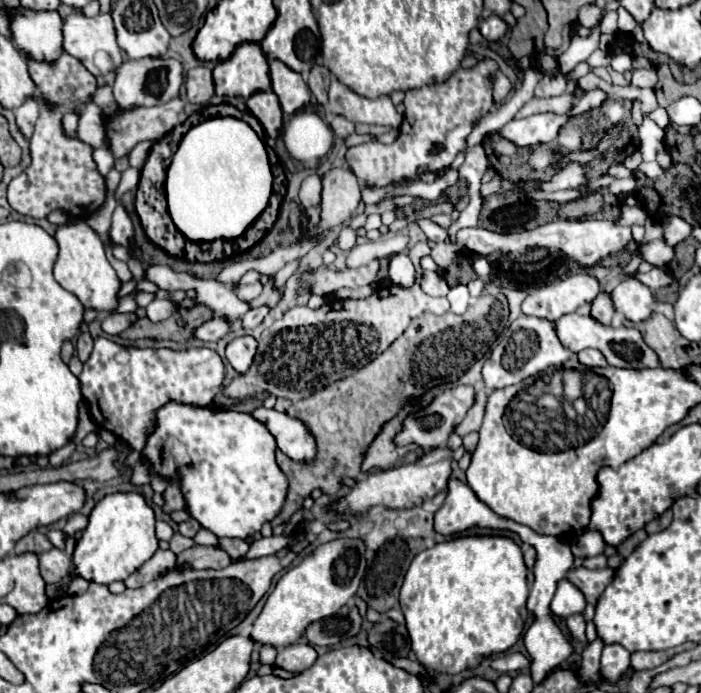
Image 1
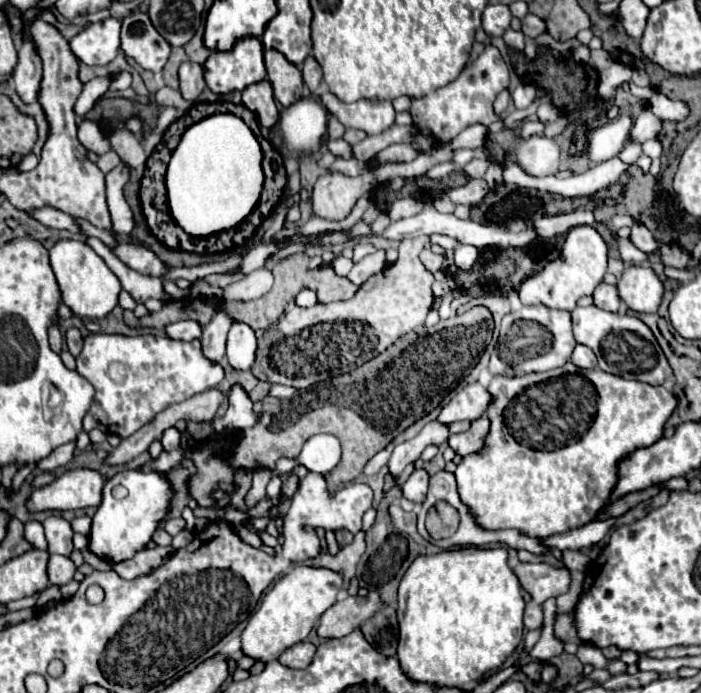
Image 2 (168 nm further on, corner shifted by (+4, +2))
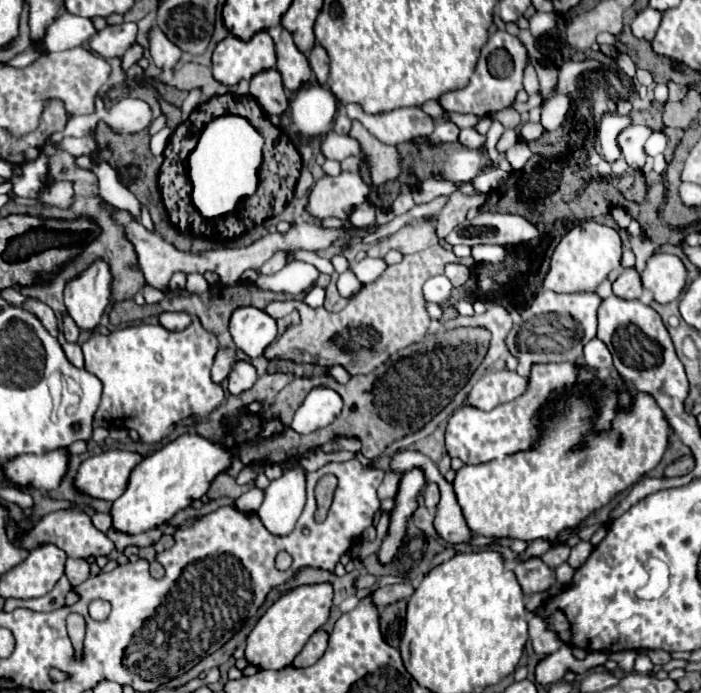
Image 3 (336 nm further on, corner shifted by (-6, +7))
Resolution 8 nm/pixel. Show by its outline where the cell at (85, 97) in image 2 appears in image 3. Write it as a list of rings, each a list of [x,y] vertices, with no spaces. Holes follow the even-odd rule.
[[[132,44],[130,46],[130,50],[124,54],[124,58],[122,58],[122,68],[124,70],[128,70],[134,62],[138,62],[140,58],[144,56],[144,48],[140,46],[140,44]]]

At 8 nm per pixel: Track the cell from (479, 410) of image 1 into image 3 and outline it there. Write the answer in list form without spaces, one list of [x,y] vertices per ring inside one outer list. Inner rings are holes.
[[[386,472],[380,488],[378,488],[378,498],[380,500],[386,500],[386,498],[392,498],[394,492],[398,490],[398,480],[400,480],[400,474],[394,474],[394,472]]]

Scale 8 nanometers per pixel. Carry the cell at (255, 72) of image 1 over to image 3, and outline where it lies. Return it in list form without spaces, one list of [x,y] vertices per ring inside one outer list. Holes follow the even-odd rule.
[[[258,32],[250,40],[226,36],[212,54],[214,78],[222,84],[238,84],[242,78],[250,80],[254,74],[274,68],[276,52],[268,32]]]

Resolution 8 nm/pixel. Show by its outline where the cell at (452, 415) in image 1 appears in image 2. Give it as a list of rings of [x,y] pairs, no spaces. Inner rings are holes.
[[[470,383],[460,389],[440,411],[440,423],[454,423],[454,421],[474,421],[484,415],[488,407],[488,391],[480,383]]]

